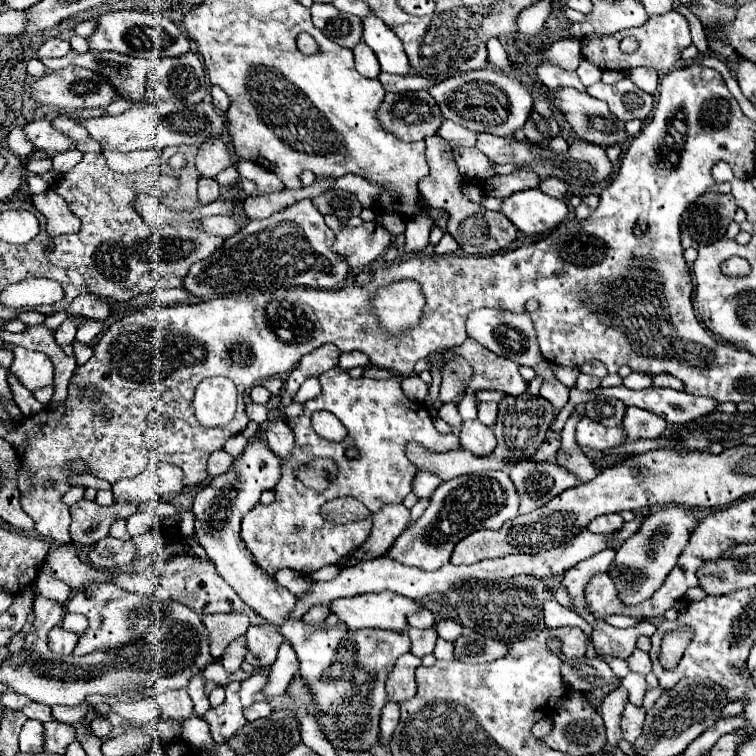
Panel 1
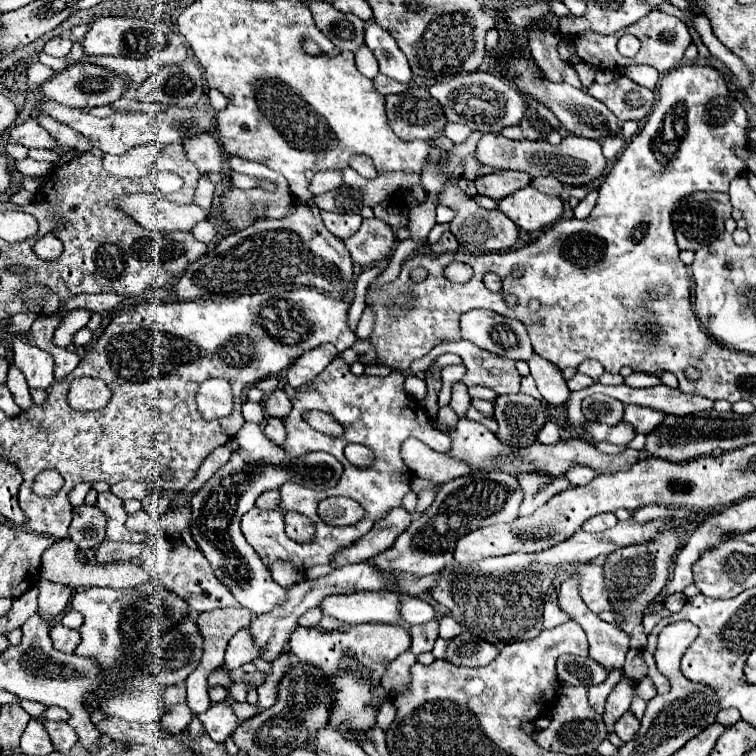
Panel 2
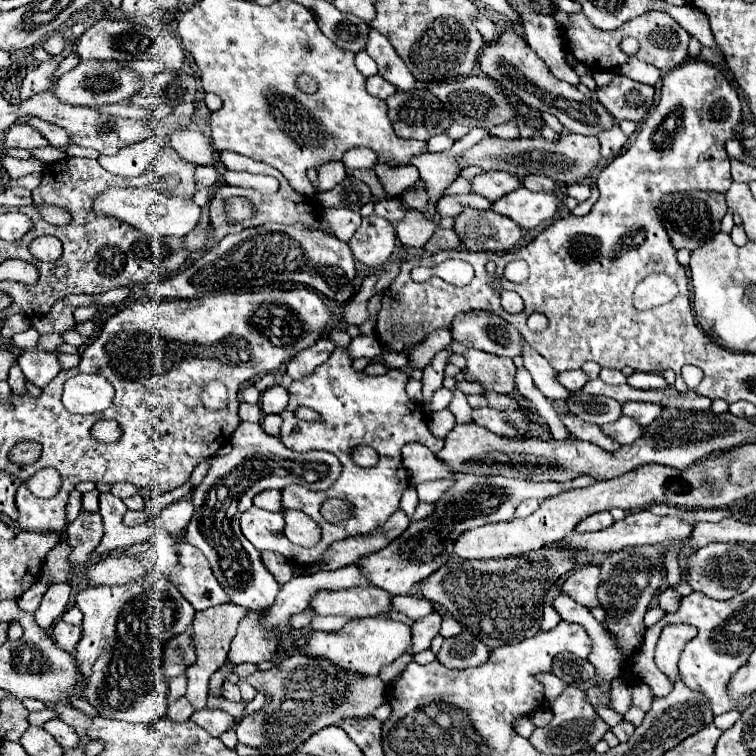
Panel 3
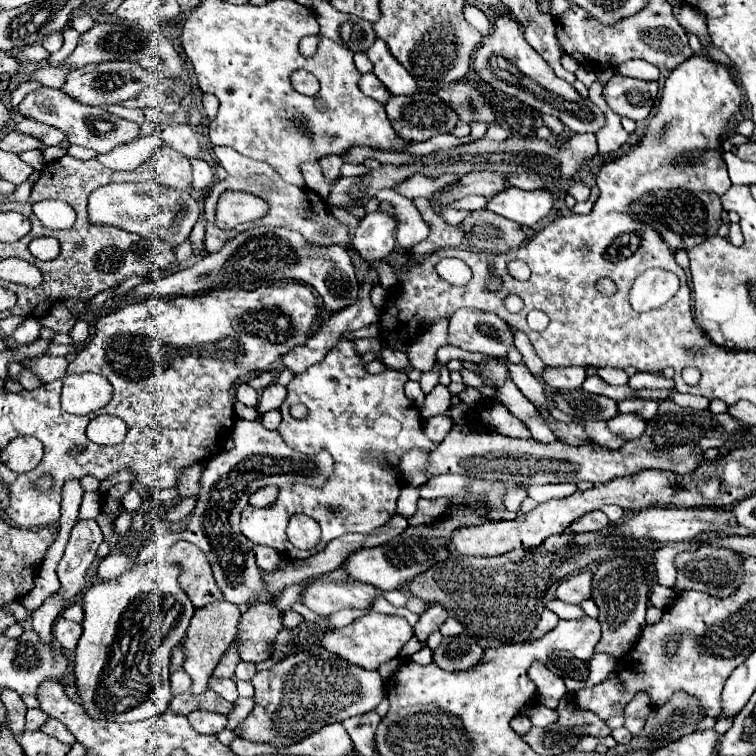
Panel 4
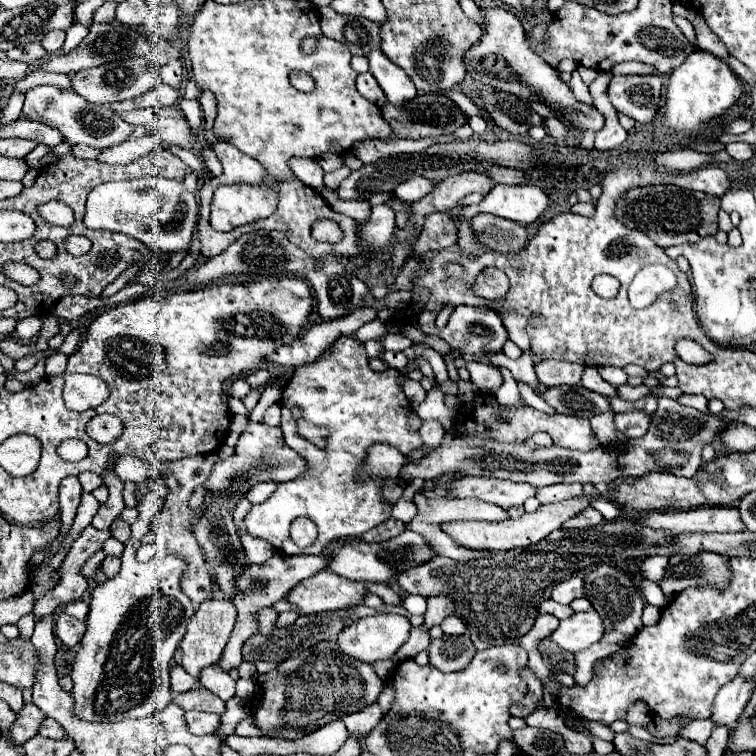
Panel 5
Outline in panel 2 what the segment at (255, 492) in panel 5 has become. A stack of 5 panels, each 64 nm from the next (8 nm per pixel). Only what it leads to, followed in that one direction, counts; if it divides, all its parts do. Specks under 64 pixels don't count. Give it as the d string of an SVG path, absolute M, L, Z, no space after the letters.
M268 490L268 492L264 492L264 494L256 500L256 506L258 506L258 508L264 508L264 510L276 510L276 508L280 508L280 492L278 492L278 490Z

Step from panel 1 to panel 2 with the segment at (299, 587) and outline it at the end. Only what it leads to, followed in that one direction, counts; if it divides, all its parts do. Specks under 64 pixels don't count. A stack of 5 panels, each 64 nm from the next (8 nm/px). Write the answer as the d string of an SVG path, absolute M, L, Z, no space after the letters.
M276 560L270 564L270 572L274 576L274 581L285 589L290 588L292 584L296 584L304 578L304 572L294 568L292 564L288 562L282 562L282 560Z

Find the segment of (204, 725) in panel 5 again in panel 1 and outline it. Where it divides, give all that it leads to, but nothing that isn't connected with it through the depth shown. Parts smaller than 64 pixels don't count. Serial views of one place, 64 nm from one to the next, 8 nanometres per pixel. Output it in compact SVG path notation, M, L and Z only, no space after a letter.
M232 682L226 686L226 700L224 704L210 708L202 718L208 722L210 726L210 734L212 740L216 740L216 744L226 744L232 734L244 726L244 716L242 716L242 704L238 698L238 686L240 682Z

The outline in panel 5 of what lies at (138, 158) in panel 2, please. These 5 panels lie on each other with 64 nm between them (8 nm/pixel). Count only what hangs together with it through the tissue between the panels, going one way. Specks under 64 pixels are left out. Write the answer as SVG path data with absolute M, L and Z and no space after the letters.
M144 134L142 138L136 138L136 140L126 140L118 146L112 146L108 150L104 150L98 158L102 162L108 162L108 164L130 164L132 160L136 160L138 156L144 156L148 152L152 152L156 146L158 146L160 140L156 140L156 136L148 136Z

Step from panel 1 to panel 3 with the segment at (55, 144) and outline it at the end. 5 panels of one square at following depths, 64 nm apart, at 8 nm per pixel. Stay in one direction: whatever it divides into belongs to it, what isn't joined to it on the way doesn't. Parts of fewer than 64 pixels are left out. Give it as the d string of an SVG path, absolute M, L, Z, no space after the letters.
M22 122L12 124L12 128L8 130L8 134L4 138L4 150L8 150L8 148L34 150L34 148L42 148L42 146L48 146L48 142L44 138L40 138L40 134L34 128L28 128Z

